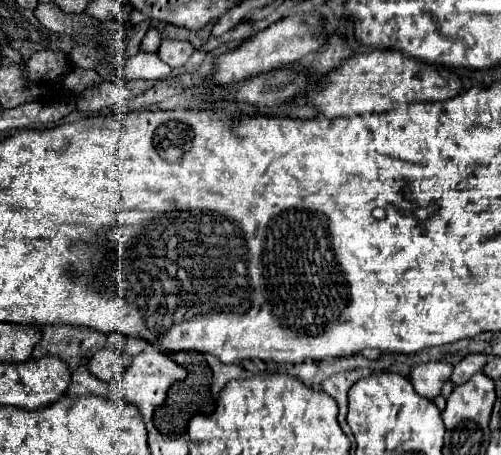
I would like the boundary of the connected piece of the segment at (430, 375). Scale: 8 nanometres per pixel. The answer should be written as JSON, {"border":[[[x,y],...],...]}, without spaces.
{"border":[[[424,362],[416,364],[410,370],[410,382],[420,396],[434,400],[440,394],[444,382],[450,378],[450,374],[452,374],[452,364],[448,362]]]}

